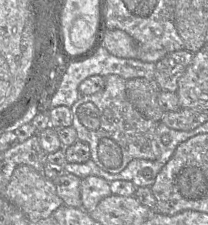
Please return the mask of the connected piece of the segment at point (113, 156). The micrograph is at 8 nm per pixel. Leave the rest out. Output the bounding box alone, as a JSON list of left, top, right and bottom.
[71,75,159,174]

